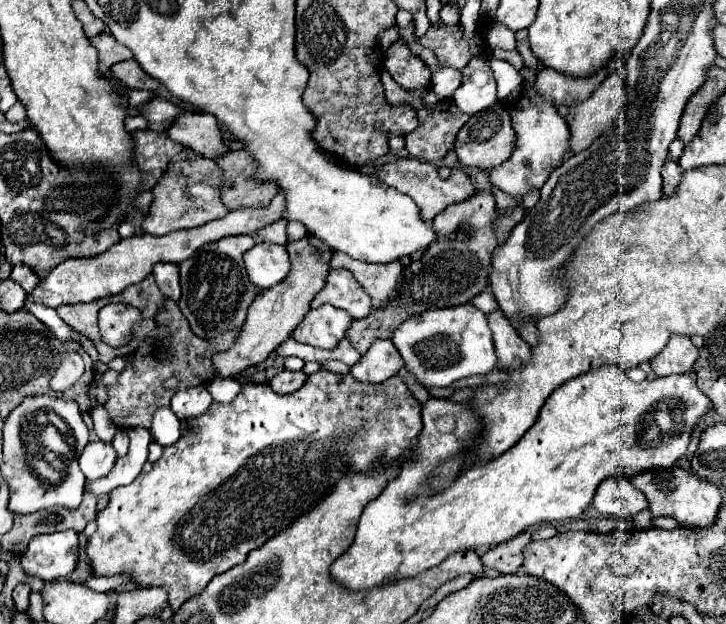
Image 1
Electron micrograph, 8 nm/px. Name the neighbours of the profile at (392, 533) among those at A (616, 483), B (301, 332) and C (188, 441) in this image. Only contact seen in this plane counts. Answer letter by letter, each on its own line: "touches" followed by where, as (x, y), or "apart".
A: touches (606, 478)
B: apart
C: touches (421, 429)

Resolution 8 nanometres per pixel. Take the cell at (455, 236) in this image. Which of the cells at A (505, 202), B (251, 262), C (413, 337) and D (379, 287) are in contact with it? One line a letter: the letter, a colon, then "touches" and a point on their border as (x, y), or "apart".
A: touches (495, 200)
B: apart
C: touches (426, 310)
D: touches (392, 294)

